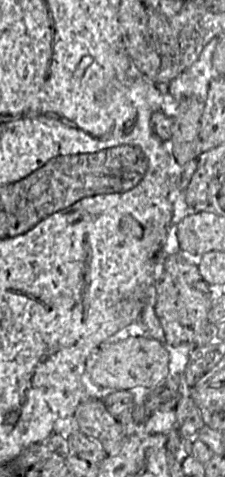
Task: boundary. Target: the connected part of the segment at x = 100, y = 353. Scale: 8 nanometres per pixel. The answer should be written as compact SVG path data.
M144 336L128 337L109 345L102 342L99 346L86 361L85 374L95 385L116 391L143 386L152 391L168 376L169 352L156 339Z

